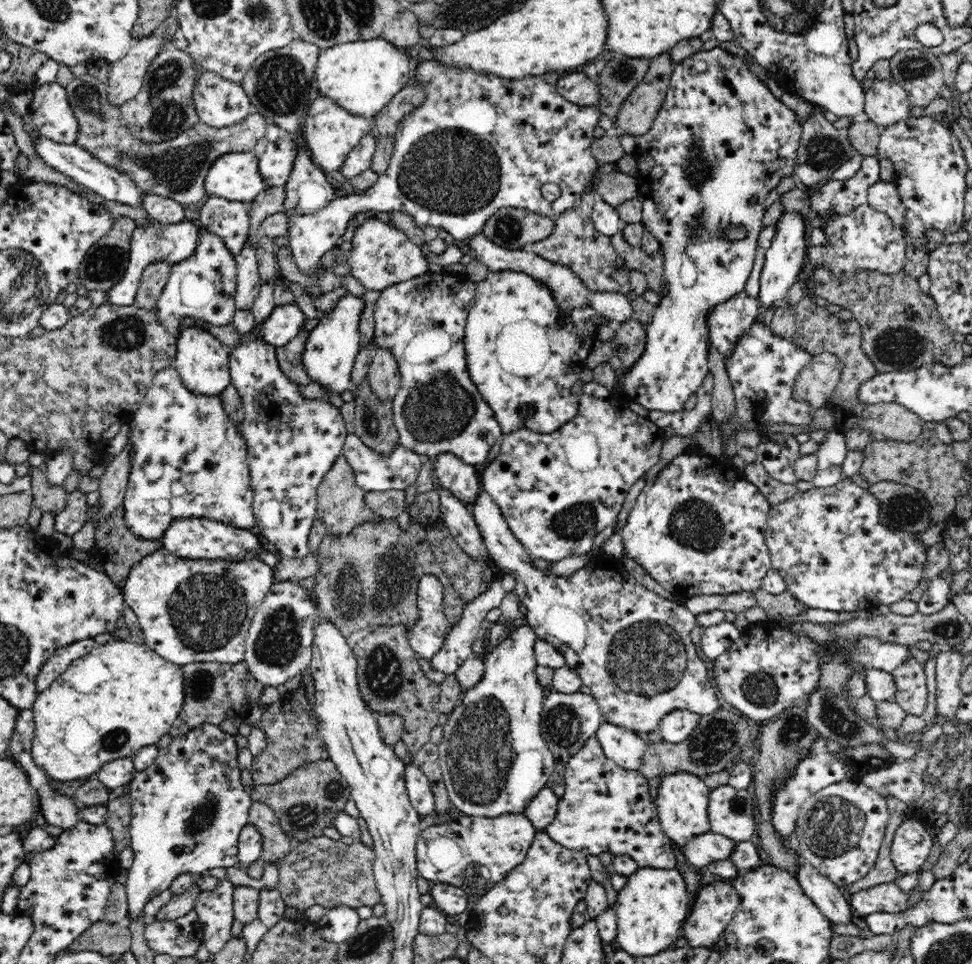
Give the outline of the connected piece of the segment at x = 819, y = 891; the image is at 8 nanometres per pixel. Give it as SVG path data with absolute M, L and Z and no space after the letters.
M802 862L796 880L802 890L814 901L820 912L833 924L848 924L852 920L852 907L844 898L840 887L820 874L814 866Z

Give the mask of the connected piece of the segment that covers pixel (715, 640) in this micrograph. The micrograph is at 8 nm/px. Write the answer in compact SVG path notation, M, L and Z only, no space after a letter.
M726 621L705 628L704 634L701 635L701 651L714 661L718 656L727 652L741 634L742 632L736 628L734 623Z

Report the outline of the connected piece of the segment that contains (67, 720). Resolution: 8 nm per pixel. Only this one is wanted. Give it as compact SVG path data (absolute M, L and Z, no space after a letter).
M116 638L113 642L100 645L94 648L89 654L74 660L68 668L52 684L50 688L46 688L44 692L39 692L32 706L35 721L35 735L33 746L31 747L31 755L34 764L38 765L51 779L60 780L80 780L80 778L88 778L94 772L98 772L106 762L112 762L121 758L132 757L134 752L138 752L140 748L155 745L162 736L169 733L170 728L178 719L182 706L184 704L184 671L182 667L170 663L159 656L154 650L151 650L145 643L135 644L131 640L120 640Z

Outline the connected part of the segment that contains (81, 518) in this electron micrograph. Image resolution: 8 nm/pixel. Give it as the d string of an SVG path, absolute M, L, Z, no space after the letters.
M74 490L68 495L67 505L62 512L55 514L55 530L66 536L74 536L88 518L86 494Z

